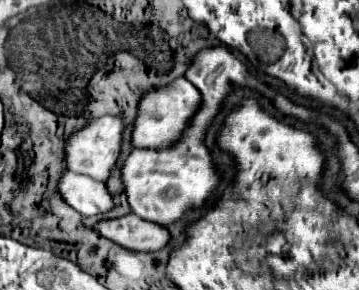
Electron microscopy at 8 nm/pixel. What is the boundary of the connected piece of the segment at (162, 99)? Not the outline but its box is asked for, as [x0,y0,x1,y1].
[132,78,202,148]

